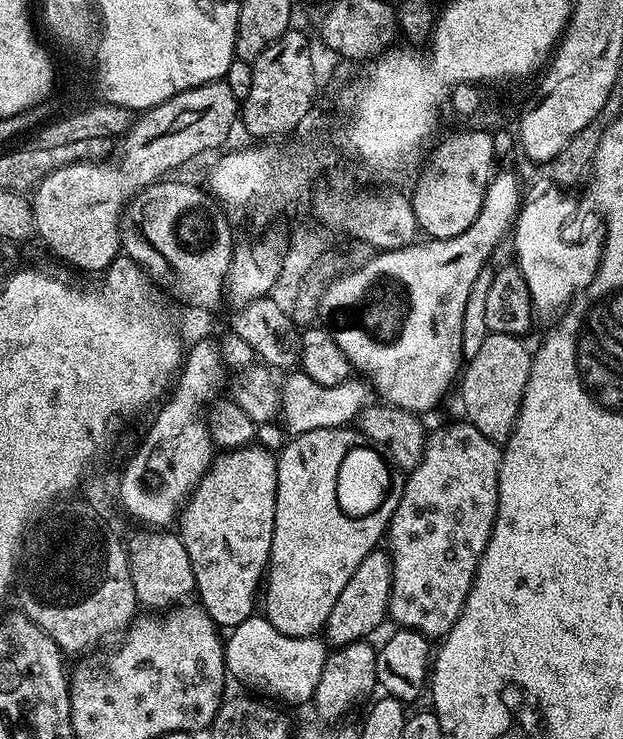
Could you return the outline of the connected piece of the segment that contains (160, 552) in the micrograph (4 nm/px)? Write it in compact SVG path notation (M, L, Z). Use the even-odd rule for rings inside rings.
M140 530L126 544L134 594L139 607L144 610L171 610L185 603L196 590L190 554L186 554L186 546L179 535L168 531L172 530Z

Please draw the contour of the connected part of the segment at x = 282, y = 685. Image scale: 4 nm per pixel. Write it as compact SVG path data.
M253 614L229 631L225 639L224 664L227 675L250 687L247 689L251 691L259 689L263 697L279 703L304 704L315 697L327 653L327 643L321 637L284 635L267 617Z

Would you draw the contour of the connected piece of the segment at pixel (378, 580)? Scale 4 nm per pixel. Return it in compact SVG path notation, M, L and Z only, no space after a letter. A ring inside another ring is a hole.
M377 550L366 554L366 558L362 558L362 562L358 566L358 570L354 570L354 574L350 574L350 582L346 582L346 587L342 590L342 594L338 594L338 602L334 602L334 610L330 610L330 618L326 618L322 629L322 636L325 641L333 649L344 648L347 644L353 644L358 640L368 640L371 632L379 626L388 616L388 603L390 602L390 594L392 593L392 558L387 551Z

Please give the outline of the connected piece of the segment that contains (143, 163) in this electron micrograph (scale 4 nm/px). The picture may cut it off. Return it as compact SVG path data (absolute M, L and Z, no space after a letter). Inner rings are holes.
M211 80L190 90L182 90L158 106L141 111L131 128L119 137L120 149L116 156L99 160L79 160L70 166L62 166L31 189L30 199L34 210L36 236L54 255L88 274L100 274L121 255L120 229L122 217L132 199L152 184L175 173L187 160L211 153L211 148L224 144L232 127L238 124L238 101L230 94L230 86L223 80Z

